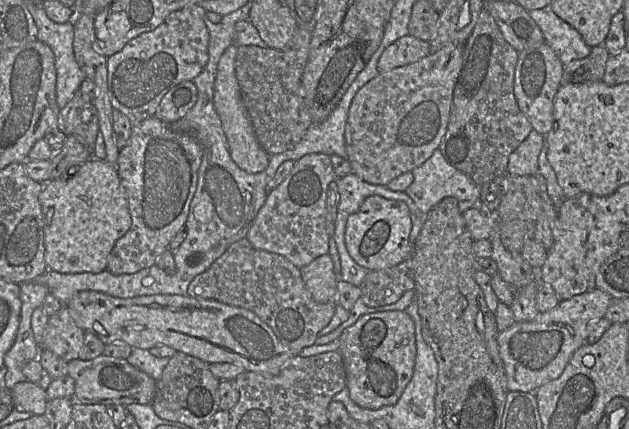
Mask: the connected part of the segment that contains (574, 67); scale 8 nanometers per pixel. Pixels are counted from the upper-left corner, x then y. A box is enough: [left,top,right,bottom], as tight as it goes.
[561,44,610,84]

